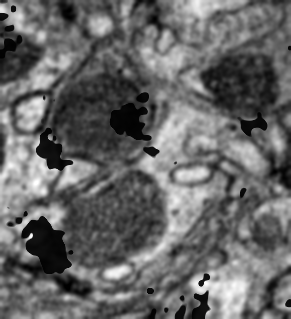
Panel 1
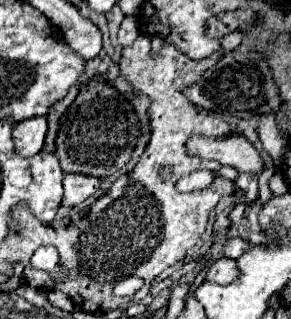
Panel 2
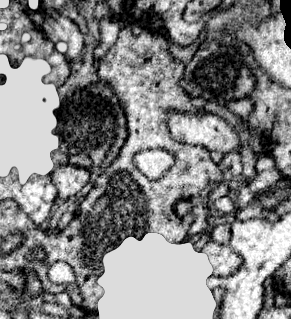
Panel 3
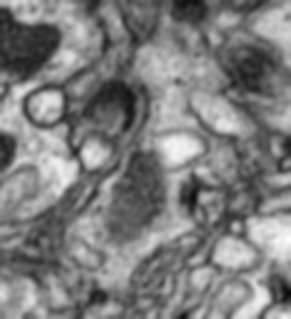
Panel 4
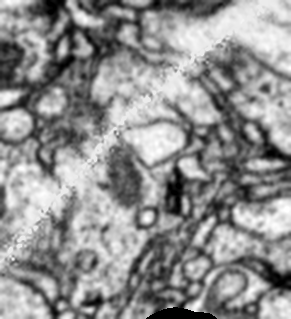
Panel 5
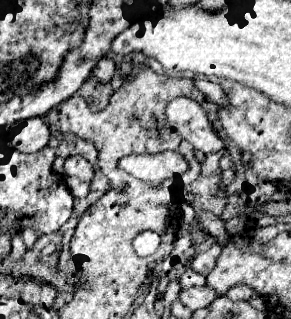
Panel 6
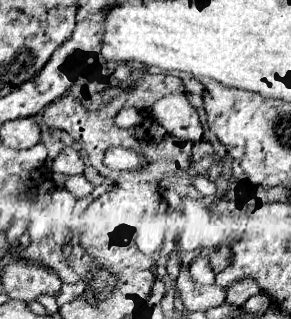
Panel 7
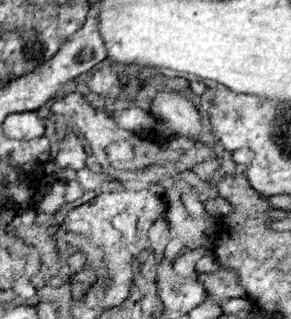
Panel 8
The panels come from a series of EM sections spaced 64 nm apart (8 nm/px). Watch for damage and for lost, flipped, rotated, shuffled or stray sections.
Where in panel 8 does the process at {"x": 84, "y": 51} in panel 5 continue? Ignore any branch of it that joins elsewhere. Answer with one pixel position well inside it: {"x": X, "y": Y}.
{"x": 107, "y": 84}

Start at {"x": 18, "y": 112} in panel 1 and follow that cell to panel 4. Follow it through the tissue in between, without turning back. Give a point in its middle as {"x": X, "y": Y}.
{"x": 49, "y": 106}

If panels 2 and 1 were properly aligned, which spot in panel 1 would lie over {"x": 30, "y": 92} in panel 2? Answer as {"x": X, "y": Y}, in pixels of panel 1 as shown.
{"x": 37, "y": 68}

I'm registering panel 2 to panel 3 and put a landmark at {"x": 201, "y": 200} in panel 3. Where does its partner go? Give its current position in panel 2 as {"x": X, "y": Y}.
{"x": 210, "y": 212}

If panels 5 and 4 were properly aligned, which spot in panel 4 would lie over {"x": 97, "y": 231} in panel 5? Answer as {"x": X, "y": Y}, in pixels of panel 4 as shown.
{"x": 108, "y": 230}

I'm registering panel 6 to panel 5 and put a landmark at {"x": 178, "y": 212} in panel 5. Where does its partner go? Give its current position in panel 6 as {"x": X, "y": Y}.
{"x": 179, "y": 240}

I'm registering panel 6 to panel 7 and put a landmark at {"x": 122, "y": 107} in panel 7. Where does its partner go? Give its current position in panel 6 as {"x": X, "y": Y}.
{"x": 129, "y": 108}

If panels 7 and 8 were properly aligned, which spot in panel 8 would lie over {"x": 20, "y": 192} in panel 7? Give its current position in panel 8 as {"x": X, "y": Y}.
{"x": 22, "y": 182}

